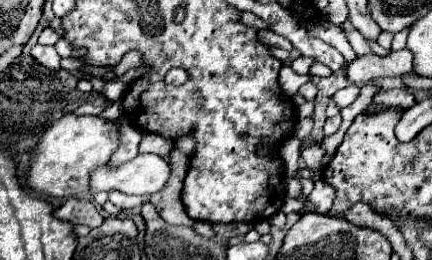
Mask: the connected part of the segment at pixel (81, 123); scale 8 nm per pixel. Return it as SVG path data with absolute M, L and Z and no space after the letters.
M74 113L63 115L49 131L45 131L37 151L31 155L29 187L49 193L53 197L73 197L79 193L89 193L89 179L97 167L109 163L113 151L121 147L121 125L109 121L101 115L77 116Z

